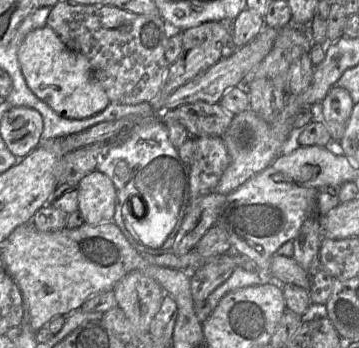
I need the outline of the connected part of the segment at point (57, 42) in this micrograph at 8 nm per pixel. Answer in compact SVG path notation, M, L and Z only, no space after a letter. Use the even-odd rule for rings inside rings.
M48 26L29 32L18 49L18 61L29 89L56 113L68 119L85 119L103 111L110 100L93 74L88 59L68 49Z

